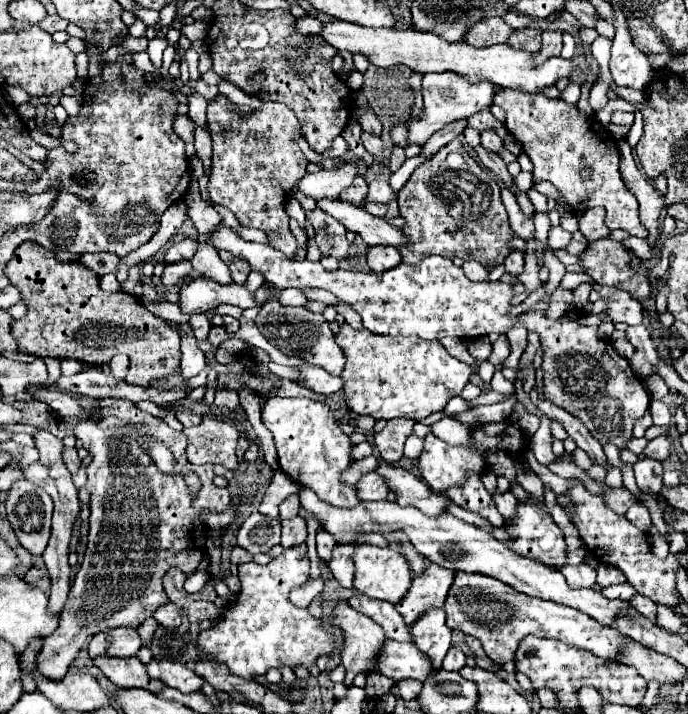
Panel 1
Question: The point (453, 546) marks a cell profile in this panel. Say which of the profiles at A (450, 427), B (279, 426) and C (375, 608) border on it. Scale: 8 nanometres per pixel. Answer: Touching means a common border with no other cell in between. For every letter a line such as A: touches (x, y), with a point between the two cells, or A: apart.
A: apart
B: touches (325, 501)
C: apart

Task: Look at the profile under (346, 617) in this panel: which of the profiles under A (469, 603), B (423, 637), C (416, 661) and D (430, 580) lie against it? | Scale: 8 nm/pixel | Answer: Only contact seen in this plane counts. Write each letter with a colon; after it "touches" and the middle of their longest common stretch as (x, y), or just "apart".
A: apart
B: apart
C: touches (376, 653)
D: apart

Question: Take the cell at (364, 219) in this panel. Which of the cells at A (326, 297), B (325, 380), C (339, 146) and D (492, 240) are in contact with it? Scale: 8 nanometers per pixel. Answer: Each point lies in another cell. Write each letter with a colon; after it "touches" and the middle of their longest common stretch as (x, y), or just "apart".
A: apart
B: apart
C: apart
D: touches (404, 237)

